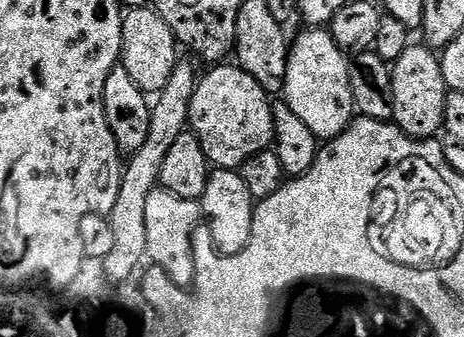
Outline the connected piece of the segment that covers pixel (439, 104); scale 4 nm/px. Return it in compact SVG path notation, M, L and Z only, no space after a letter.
M408 46L404 53L391 63L392 122L396 123L404 135L409 135L412 139L432 139L445 125L447 88L443 81L438 52L428 46L420 46Z

